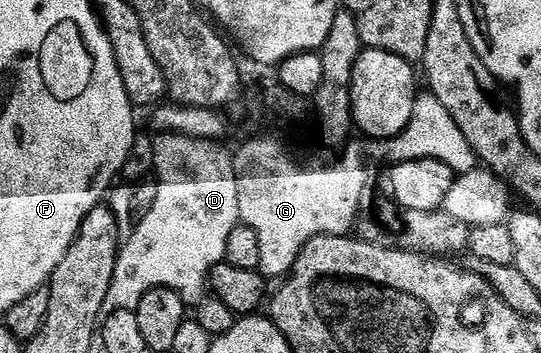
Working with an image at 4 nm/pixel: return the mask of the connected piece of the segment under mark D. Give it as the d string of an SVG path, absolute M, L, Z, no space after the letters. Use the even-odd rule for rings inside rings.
M160 133L155 137L152 155L156 158L158 197L154 200L154 209L150 209L150 213L146 213L135 224L134 230L120 248L114 265L114 281L110 281L110 293L106 293L106 301L102 305L102 316L115 311L135 311L142 297L146 297L150 289L159 287L178 293L185 305L196 305L209 290L212 270L225 262L230 233L240 223L238 181L233 156L229 152L227 155L219 142L210 139L171 133Z

